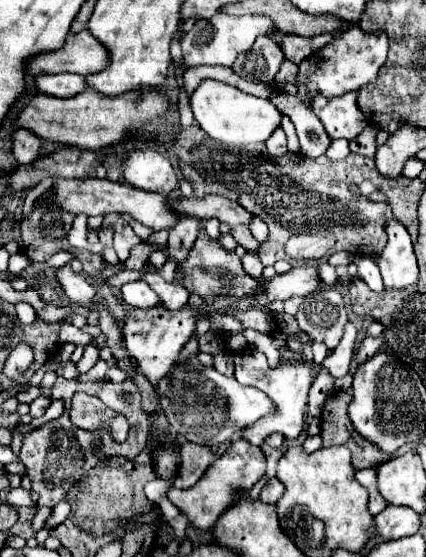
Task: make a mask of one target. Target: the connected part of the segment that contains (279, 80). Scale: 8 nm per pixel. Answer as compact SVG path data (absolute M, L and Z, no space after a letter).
M285 60L285 62L281 64L281 70L279 70L279 72L277 72L277 76L275 76L275 82L273 82L273 86L275 86L275 88L279 88L283 82L295 84L297 73L298 65L293 64L293 62L289 62L289 60Z

